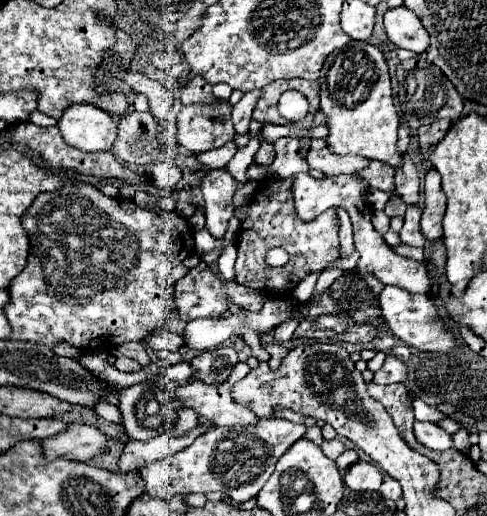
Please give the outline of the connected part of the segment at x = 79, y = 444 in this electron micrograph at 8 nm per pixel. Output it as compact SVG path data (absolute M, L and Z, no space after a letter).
M71 424L67 432L43 440L43 450L49 460L63 456L69 460L93 460L95 456L109 450L109 438L95 426Z

